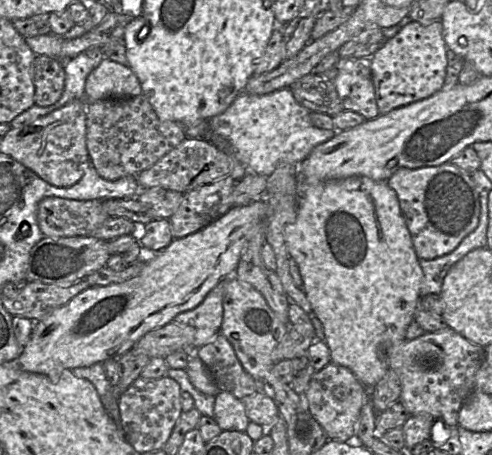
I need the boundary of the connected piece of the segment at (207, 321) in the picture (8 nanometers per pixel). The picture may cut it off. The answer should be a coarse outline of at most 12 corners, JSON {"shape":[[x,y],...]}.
{"shape":[[222,279],[174,322],[194,328],[193,348],[212,341],[223,320]]}

